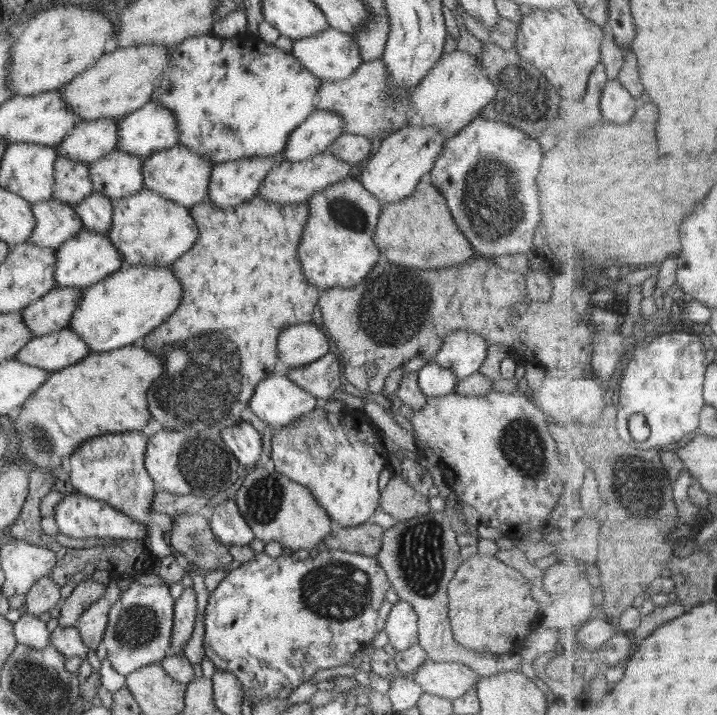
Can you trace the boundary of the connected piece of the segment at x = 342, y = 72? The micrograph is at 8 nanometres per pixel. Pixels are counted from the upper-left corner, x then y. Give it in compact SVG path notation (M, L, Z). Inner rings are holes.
M328 27L317 35L293 41L292 54L298 62L322 81L344 80L362 64L362 54L352 35Z

